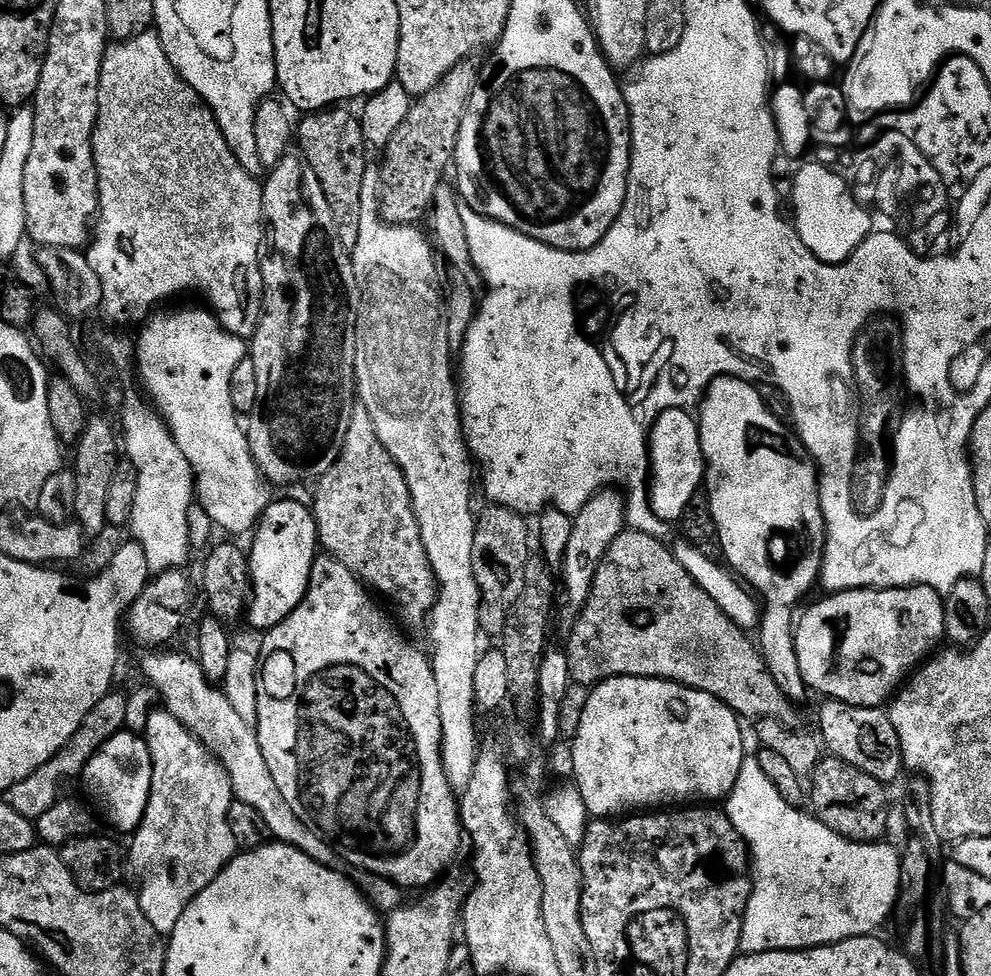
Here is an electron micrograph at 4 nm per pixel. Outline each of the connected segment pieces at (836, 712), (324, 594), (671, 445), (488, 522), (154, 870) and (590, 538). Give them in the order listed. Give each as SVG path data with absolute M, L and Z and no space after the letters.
M825 699L823 703L818 731L823 747L842 762L858 766L858 770L870 774L870 778L878 778L884 785L892 786L900 772L905 771L905 767L900 739L887 711L883 707L863 708L841 700Z
M327 554L317 555L308 589L300 605L283 622L266 632L263 637L264 645L258 648L258 718L254 727L262 746L262 758L266 758L266 766L270 766L270 774L274 777L282 798L286 798L294 814L298 814L298 818L302 818L302 822L306 822L310 830L317 832L336 851L345 865L353 864L353 869L386 878L405 890L427 889L435 885L445 875L443 872L455 862L456 855L460 852L460 836L462 840L458 796L452 783L446 778L440 754L442 718L438 714L438 682L434 682L431 659L425 653L423 656L414 645L408 644L393 617L388 617L376 605L375 599L377 597L353 572L346 570L342 562Z
M671 408L663 411L655 420L649 436L649 469L648 500L651 509L660 521L677 523L684 516L686 506L699 493L707 471L702 454L699 421L691 411Z
M489 503L488 509L476 518L474 530L474 582L480 591L480 630L485 637L504 635L506 618L510 618L510 606L518 602L522 585L526 582L528 551L528 523L519 512L501 504Z
M154 710L149 715L144 736L148 742L152 759L152 785L150 798L146 806L146 814L138 827L130 848L130 868L136 871L136 880L140 883L138 895L142 914L150 918L150 926L158 930L161 936L171 936L174 926L178 926L178 918L186 914L186 906L218 878L218 874L237 855L234 834L230 834L230 806L234 799L232 783L220 761L178 718L174 718L166 710Z
M605 490L597 496L592 496L590 502L586 502L586 506L582 506L580 513L574 517L564 563L558 568L562 577L562 600L564 596L564 609L561 612L559 609L558 612L559 623L561 620L565 626L575 624L576 617L580 615L590 598L590 586L594 586L594 574L598 574L598 566L606 550L610 550L614 538L618 538L624 531L626 531L626 500L616 490Z

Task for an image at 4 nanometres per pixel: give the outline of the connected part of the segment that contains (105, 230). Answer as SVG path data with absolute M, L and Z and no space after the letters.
M149 30L129 40L109 43L108 49L105 50L98 86L98 118L92 135L92 149L98 174L100 211L94 224L94 235L91 237L86 255L90 266L94 266L94 274L98 274L98 278L102 282L104 290L102 316L112 323L109 325L124 326L127 320L141 319L140 321L143 321L149 313L156 310L151 310L151 308L158 307L163 300L168 300L171 296L178 295L179 292L196 291L201 292L208 299L207 307L220 321L220 327L225 332L232 332L241 338L250 338L255 334L264 306L264 276L260 272L262 263L260 243L263 240L265 243L266 240L264 207L262 206L264 190L261 181L257 177L251 176L242 166L242 162L238 162L238 158L234 158L208 103L174 70L170 58L166 58L166 50L155 31Z

